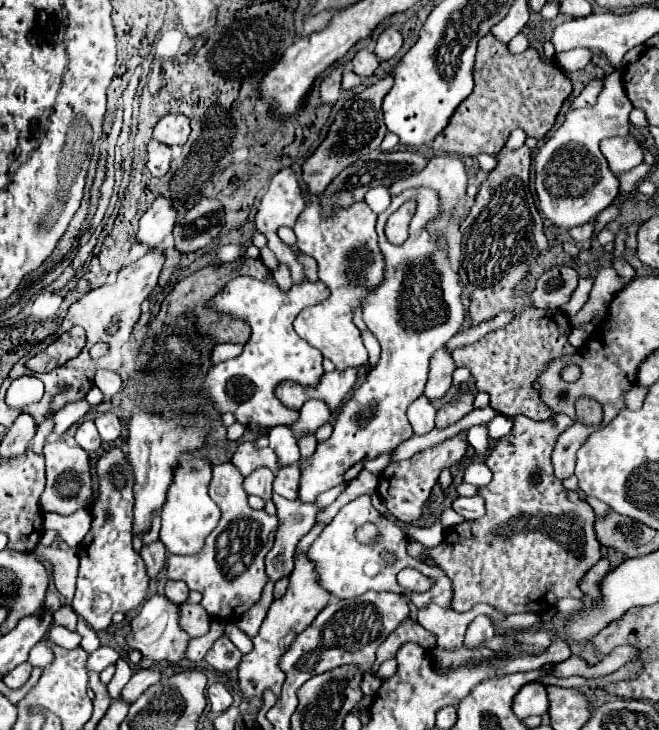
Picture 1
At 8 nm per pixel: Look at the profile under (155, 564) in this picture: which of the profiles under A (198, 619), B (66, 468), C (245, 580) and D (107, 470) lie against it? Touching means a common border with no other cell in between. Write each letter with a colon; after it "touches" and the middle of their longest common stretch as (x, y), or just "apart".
A: apart
B: apart
C: touches (163, 561)
D: touches (144, 565)

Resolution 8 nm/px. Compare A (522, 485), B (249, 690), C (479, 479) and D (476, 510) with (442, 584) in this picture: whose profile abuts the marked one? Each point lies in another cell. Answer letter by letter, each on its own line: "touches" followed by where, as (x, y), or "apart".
A: touches (450, 584)
B: touches (318, 576)
C: apart
D: apart

